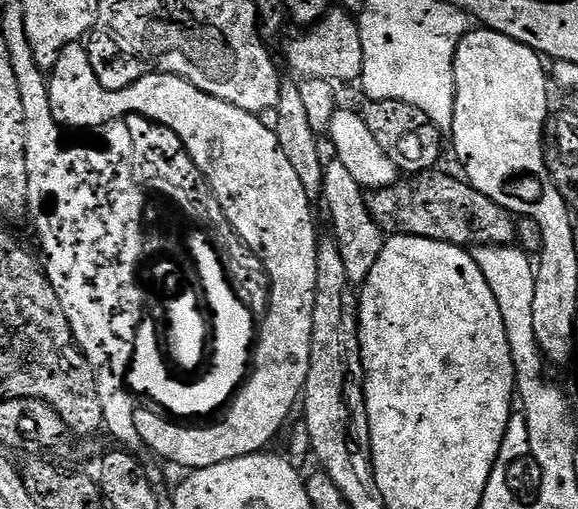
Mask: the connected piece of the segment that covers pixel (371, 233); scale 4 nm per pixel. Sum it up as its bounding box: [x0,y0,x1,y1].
[323,158,386,286]

